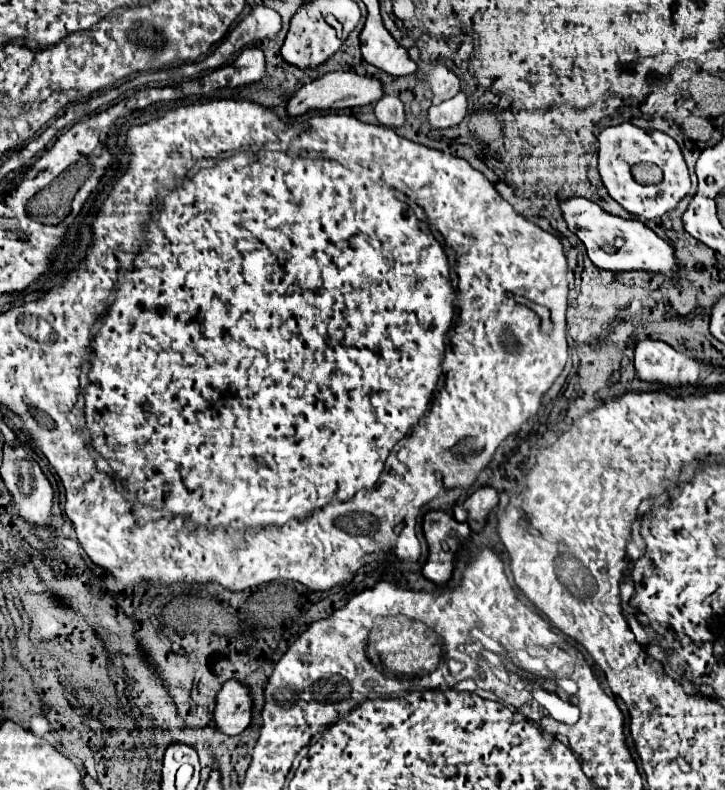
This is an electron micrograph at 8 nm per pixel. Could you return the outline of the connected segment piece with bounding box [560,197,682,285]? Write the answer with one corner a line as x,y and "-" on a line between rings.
572,197
564,201
560,207
568,223
568,229
576,233
578,239
586,245
586,253
596,267
606,271
646,271
650,275
660,275
662,279
668,279
674,285
680,283
682,271
674,247
666,243
662,237
658,237
642,221
614,217
600,209
596,203
582,197

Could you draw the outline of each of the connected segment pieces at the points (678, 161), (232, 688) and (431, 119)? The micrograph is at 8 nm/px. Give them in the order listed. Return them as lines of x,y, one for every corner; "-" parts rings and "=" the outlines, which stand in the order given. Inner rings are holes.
622,123
616,127
608,127
598,135
598,171
602,177
602,183
606,185
612,199
616,199
628,213
640,217
640,219
658,219
666,213
670,213
690,191
690,175
688,167
684,163
682,151
678,143
668,137
662,131
654,129
640,129
632,123
-
650,161
658,165
664,171
664,179
658,185
640,185
634,181
630,169
636,163
=
226,681
216,697
214,723
228,737
240,735
250,725
252,699
248,689
238,681
=
458,93
454,101
444,101
442,105
428,109
428,123
434,129
446,129
458,125
466,117
466,95

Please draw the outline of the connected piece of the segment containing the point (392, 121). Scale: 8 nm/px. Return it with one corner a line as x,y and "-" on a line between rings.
382,97
376,107
374,107
374,113
378,120
378,123
382,123
384,127
390,127
390,129
396,129
396,127
402,127
405,121
405,107
398,97

